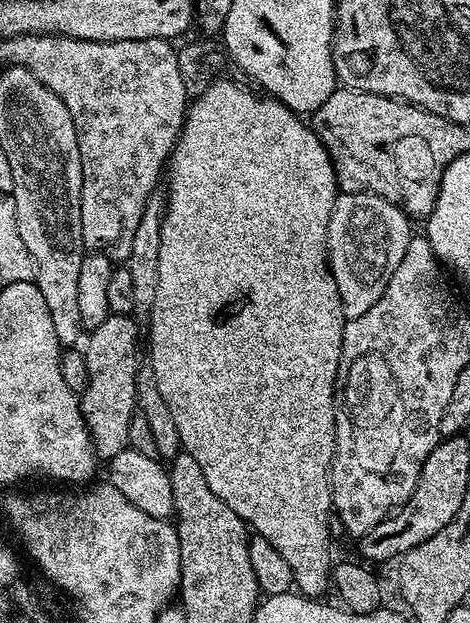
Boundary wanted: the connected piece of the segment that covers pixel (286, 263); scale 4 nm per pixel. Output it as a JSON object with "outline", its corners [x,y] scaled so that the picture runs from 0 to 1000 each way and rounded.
{"outline":[[[468,124],[455,133],[447,133],[426,152],[413,154],[404,161],[398,186],[389,189],[389,204],[381,209],[381,222],[372,225],[372,238],[364,241],[360,266],[353,270],[351,281],[364,286],[355,294],[351,305],[351,337],[347,340],[347,360],[343,361],[343,400],[338,401],[338,417],[334,419],[334,477],[326,483],[317,501],[321,510],[321,581],[317,591],[326,605],[334,612],[334,624],[343,624],[343,637],[351,637],[351,650],[360,650],[360,663],[368,663],[368,677],[377,681],[377,695],[387,722],[428,746],[428,759],[436,759],[436,772],[445,785],[504,830],[526,841],[528,848],[549,864],[572,868],[615,913],[623,920],[623,937],[632,944],[634,953],[655,958],[687,958],[694,949],[700,949],[700,937],[709,929],[709,896],[704,897],[704,833],[709,839],[709,815],[704,811],[704,742],[713,732],[713,612],[721,607],[721,581],[726,579],[726,560],[730,559],[730,498],[726,496],[726,477],[717,470],[717,457],[704,443],[704,432],[696,425],[696,363],[700,348],[709,342],[709,329],[717,315],[723,311],[721,299],[713,295],[713,273],[704,263],[700,246],[691,233],[672,220],[670,212],[662,209],[651,196],[645,197],[630,180],[619,178],[591,159],[579,159],[560,149],[545,149],[540,144],[523,146],[509,133],[489,133],[481,124]]]}

